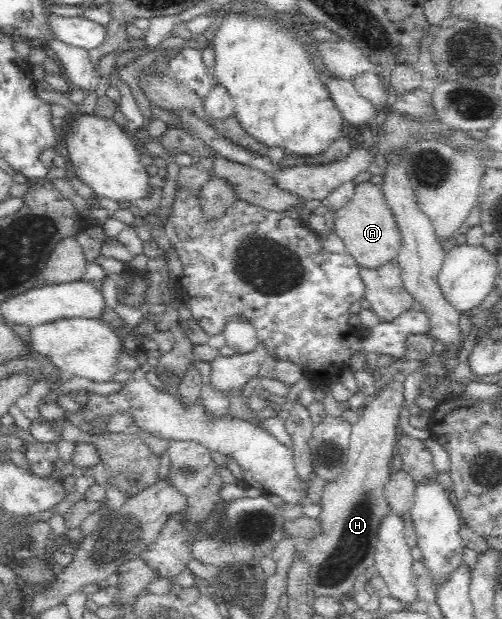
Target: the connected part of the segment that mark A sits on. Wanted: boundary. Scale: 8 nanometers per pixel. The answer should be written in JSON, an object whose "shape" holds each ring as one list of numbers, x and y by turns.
{"shape":[[370,181,355,185,353,198,334,212,335,233,346,244,346,252,358,265,376,269,395,259,403,245,399,226,393,211,389,208,380,185]]}

